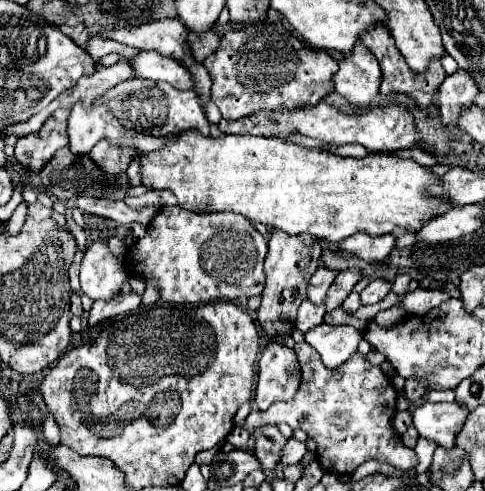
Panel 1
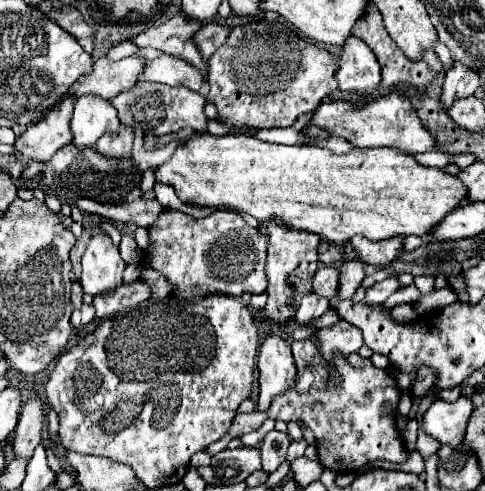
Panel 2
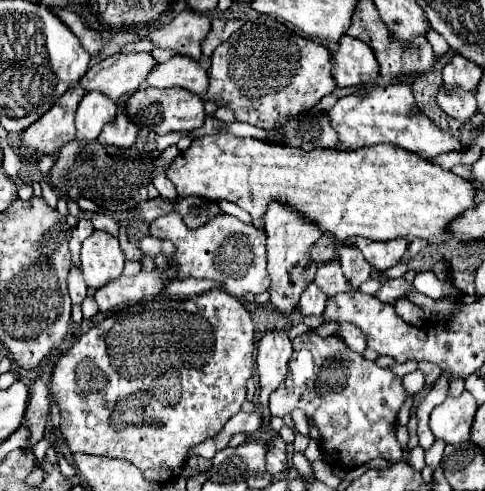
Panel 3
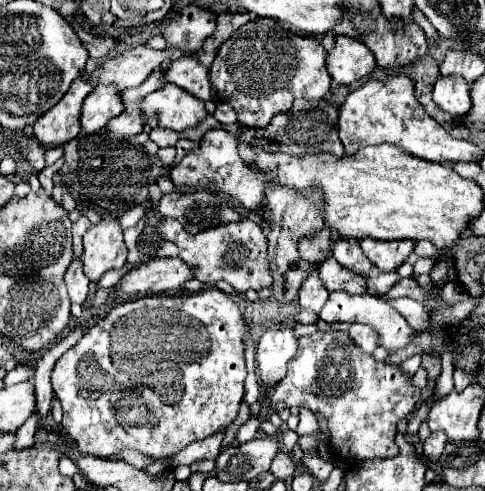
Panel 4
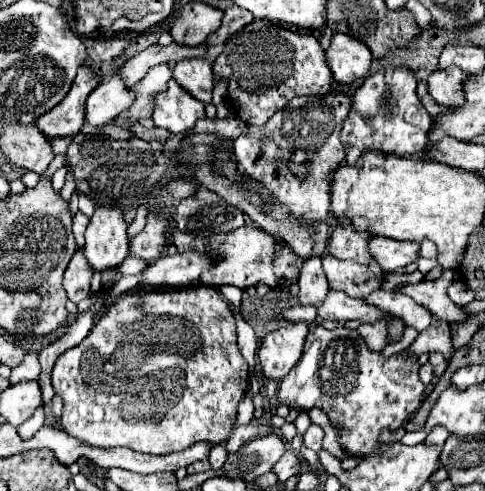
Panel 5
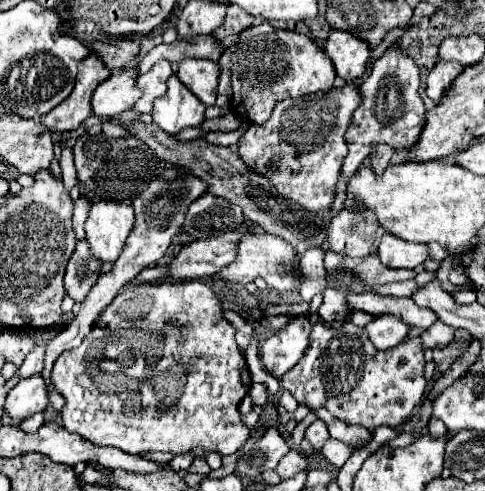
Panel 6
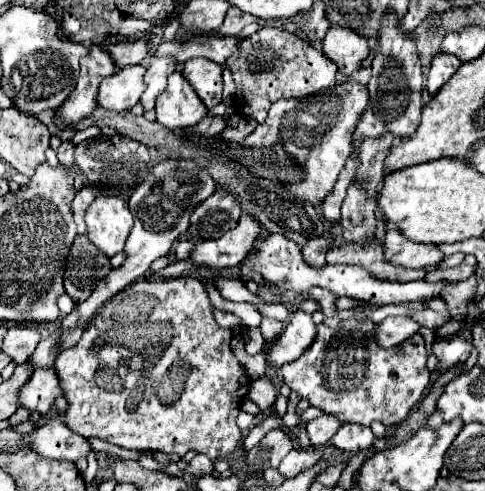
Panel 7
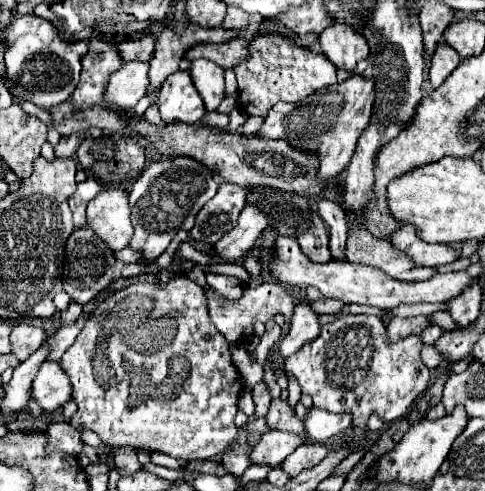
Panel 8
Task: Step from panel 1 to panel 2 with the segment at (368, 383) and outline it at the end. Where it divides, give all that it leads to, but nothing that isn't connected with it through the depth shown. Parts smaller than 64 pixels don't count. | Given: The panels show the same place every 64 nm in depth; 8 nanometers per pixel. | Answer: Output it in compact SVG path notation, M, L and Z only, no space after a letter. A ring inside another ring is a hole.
M308 338L294 342L292 354L294 354L296 368L298 368L296 388L292 388L292 392L288 392L288 396L278 396L276 400L272 400L272 406L268 408L267 412L253 411L236 416L236 420L232 422L232 428L228 430L228 436L224 436L216 444L212 444L212 448L208 448L206 454L196 452L190 460L190 466L196 466L196 468L208 466L210 458L212 458L210 454L218 454L220 450L224 450L232 438L258 430L266 418L282 420L282 422L296 422L300 426L310 428L316 438L316 450L318 450L320 464L332 472L356 472L358 468L362 468L366 462L372 462L372 460L388 460L394 464L402 464L408 460L408 450L404 448L402 434L396 430L396 408L398 408L398 400L400 400L400 388L386 370L372 366L370 360L358 360L358 364L348 360L342 368L335 370L332 367L330 370L329 364L321 357L316 344L312 344L312 340L308 340Z

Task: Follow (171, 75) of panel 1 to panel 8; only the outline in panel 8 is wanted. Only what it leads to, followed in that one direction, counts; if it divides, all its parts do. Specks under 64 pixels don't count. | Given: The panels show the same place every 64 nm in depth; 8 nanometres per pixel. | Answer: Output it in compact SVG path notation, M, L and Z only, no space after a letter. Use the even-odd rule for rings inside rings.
M196 58L192 60L192 66L188 72L192 76L192 82L198 94L204 100L206 110L208 112L216 110L224 98L224 70L218 64L212 64L210 60Z

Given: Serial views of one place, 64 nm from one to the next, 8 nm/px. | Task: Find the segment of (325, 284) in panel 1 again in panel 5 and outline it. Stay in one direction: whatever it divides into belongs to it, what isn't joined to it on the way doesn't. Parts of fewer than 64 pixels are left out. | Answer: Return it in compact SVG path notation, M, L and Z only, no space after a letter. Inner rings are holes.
M326 254L322 258L324 274L330 284L330 290L342 290L348 296L360 296L366 298L370 292L374 292L380 286L380 280L384 272L380 272L378 264L360 266L352 262L336 260L334 256Z

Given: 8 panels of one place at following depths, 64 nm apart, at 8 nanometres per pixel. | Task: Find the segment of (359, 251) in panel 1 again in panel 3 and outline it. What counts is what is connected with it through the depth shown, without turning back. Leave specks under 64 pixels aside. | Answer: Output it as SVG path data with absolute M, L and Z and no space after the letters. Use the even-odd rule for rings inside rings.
M356 238L354 246L364 254L368 264L372 264L376 270L386 270L392 268L400 262L404 250L408 248L410 240L388 240L388 242L374 242L374 240L364 240Z

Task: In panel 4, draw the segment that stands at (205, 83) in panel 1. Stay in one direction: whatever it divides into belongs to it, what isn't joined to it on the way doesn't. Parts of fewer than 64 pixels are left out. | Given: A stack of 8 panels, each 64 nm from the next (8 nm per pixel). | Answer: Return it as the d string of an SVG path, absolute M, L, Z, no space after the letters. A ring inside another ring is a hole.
M188 4L178 16L178 20L170 22L164 28L162 38L166 40L168 48L176 48L196 56L202 50L204 40L214 32L214 28L216 14L202 10L196 4Z

